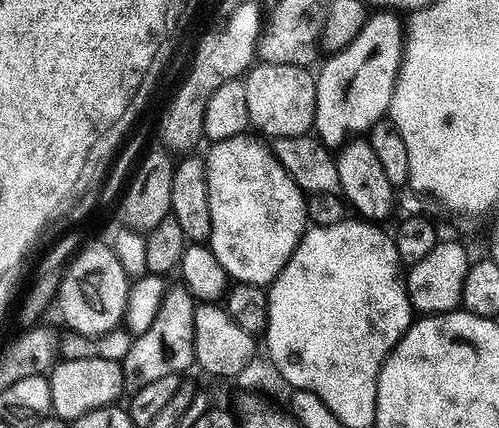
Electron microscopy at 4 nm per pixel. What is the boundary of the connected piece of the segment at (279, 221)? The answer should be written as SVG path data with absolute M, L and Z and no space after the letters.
M248 135L215 141L204 160L212 227L207 243L233 281L268 286L303 238L308 206L305 193L286 174L275 151L263 139Z

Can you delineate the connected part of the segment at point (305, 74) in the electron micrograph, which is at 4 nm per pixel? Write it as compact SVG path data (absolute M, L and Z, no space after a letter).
M253 63L243 77L248 123L261 137L307 136L316 122L316 77L298 65Z

